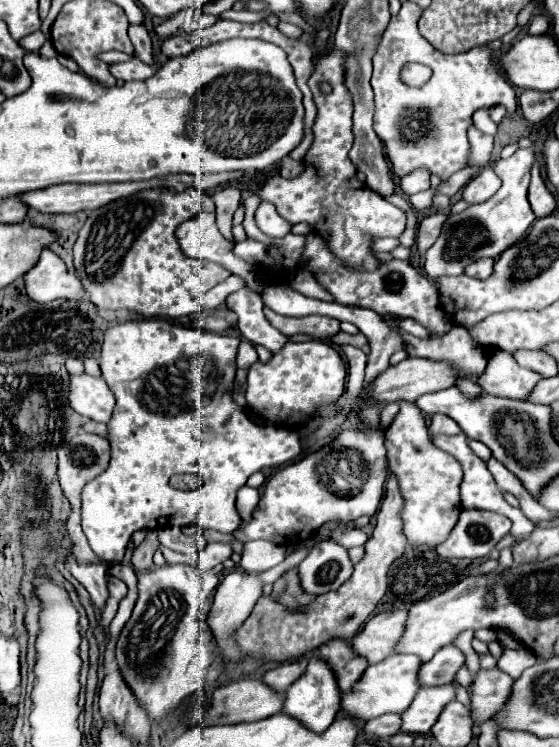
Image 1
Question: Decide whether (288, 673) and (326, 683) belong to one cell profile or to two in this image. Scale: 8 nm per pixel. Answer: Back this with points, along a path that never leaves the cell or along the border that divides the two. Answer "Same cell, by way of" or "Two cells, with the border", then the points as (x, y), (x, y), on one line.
Two cells, with the border (285, 694), (286, 690), (306, 672), (309, 664), (308, 657)

